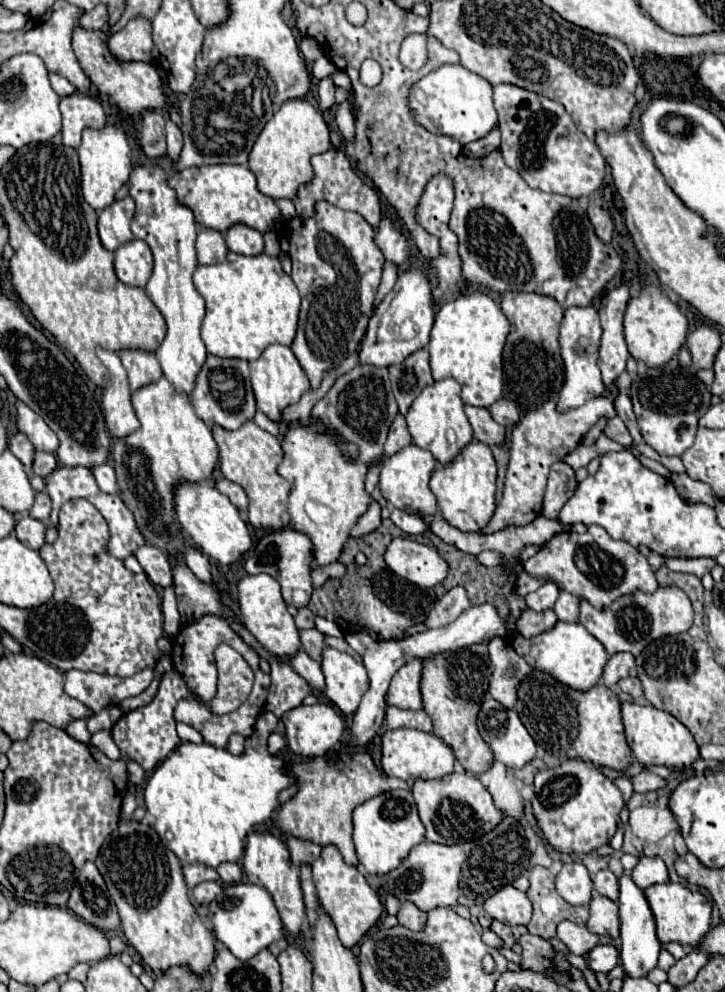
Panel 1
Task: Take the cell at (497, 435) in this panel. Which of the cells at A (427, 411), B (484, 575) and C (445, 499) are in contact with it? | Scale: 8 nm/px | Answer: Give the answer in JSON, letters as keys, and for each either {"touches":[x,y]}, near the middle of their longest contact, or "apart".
{"A":{"touches":[469,422]},"B":"apart","C":{"touches":[483,442]}}

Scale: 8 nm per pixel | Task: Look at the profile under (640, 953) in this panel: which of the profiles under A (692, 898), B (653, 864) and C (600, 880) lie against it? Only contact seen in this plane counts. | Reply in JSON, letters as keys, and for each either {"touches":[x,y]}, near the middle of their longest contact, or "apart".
{"A":{"touches":[652,916]},"B":{"touches":[634,882]},"C":{"touches":[618,888]}}

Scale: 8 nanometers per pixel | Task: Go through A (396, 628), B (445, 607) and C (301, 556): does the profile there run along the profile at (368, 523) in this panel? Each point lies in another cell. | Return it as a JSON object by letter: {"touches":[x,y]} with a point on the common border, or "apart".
{"A":{"touches":[366,534]},"B":"apart","C":"apart"}

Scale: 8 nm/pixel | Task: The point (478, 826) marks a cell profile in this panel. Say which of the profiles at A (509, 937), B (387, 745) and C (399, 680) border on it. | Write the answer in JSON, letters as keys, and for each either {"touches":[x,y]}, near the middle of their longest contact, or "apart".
{"A":"apart","B":{"touches":[433,778]},"C":"apart"}

